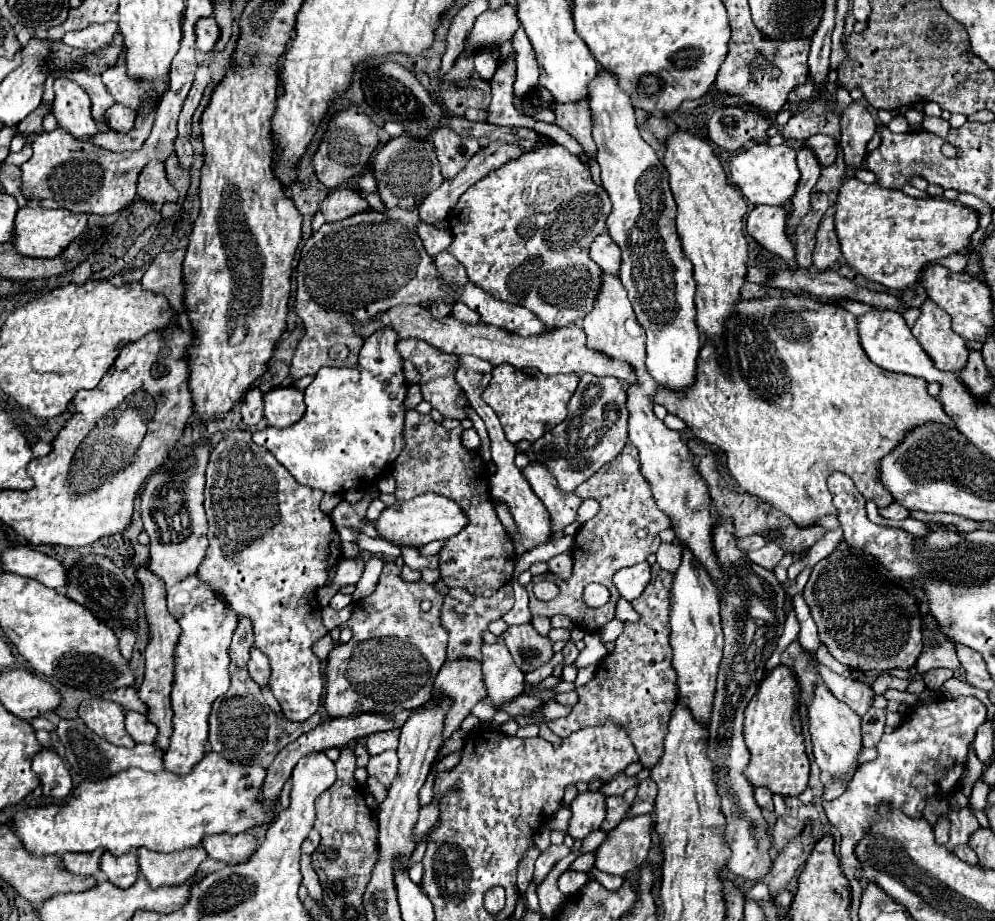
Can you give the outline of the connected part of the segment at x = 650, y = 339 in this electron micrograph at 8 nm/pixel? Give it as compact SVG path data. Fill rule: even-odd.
M598 71L588 85L588 97L592 137L598 147L596 159L602 169L602 185L612 201L606 231L622 251L618 277L628 291L638 323L646 331L646 367L658 385L684 391L694 383L700 331L696 327L692 263L688 263L676 233L676 203L668 185L668 171L640 137L630 97L620 89L612 71Z

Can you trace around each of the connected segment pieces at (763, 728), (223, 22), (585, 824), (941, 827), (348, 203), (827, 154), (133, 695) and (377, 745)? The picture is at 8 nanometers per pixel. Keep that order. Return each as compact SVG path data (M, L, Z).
M778 665L764 677L744 713L744 741L750 751L750 763L744 775L752 787L768 787L772 793L778 793L782 797L800 795L808 785L810 771L796 709L796 693L796 677L792 671L788 671L788 667Z
M214 7L214 17L222 29L222 37L220 37L220 43L216 45L216 49L222 51L232 35L232 15L230 15L230 11L224 11L224 7Z
M584 791L570 805L572 819L568 835L572 839L584 839L588 833L600 829L606 817L606 795L600 791Z
M940 817L934 825L934 833L936 833L936 843L938 845L944 845L948 843L948 829L950 829L950 823L948 823L948 817Z
M338 187L326 195L326 199L320 203L320 209L314 213L312 219L312 229L318 231L324 223L332 221L342 221L358 211L366 211L370 205L352 189L348 187Z
M814 135L810 137L806 143L812 143L812 149L816 151L816 157L820 157L820 165L828 167L834 163L836 159L836 147L838 147L838 141L834 137L828 137L828 135Z
M132 687L126 689L116 689L116 691L108 691L102 695L102 699L120 703L126 711L138 711L138 713L148 713L146 703L142 703L142 699L138 697L138 691Z
M382 731L382 733L372 733L370 735L370 755L380 755L388 749L398 747L398 731Z

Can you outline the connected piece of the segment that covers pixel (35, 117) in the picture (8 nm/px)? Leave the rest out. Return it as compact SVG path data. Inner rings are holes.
M40 103L40 105L36 107L36 111L32 111L24 121L20 121L18 131L20 131L20 133L26 133L28 137L34 137L34 135L42 133L42 119L44 119L48 113L52 113L52 103L50 103L50 105Z

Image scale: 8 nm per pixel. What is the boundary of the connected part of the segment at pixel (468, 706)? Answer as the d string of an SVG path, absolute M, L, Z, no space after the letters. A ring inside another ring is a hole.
M470 659L456 663L446 661L434 681L434 695L452 699L452 707L444 717L444 731L442 731L442 745L444 745L444 741L450 739L450 735L460 729L462 721L470 715L472 707L486 697L480 663Z

